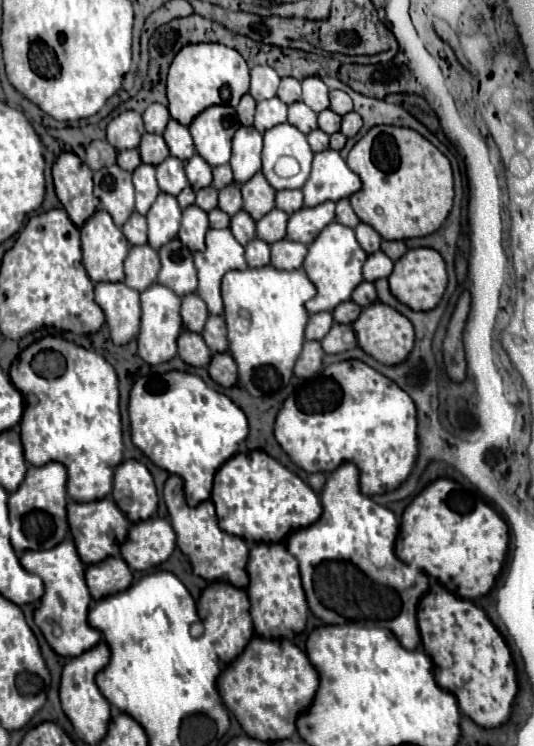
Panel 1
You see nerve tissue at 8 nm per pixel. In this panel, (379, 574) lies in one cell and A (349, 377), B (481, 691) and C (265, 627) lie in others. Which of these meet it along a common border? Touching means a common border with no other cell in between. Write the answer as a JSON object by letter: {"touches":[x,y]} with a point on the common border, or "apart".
{"A":{"touches":[359,476]},"B":{"touches":[416,613]},"C":{"touches":[304,592]}}

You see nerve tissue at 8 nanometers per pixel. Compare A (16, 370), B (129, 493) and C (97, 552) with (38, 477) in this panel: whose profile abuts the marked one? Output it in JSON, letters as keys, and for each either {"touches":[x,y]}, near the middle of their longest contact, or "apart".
{"A":{"touches":[62,465]},"B":"apart","C":{"touches":[67,519]}}

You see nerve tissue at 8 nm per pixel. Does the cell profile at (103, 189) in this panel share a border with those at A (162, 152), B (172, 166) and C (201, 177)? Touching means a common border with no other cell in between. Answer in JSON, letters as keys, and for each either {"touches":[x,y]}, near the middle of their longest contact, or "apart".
{"A":"apart","B":"apart","C":"apart"}

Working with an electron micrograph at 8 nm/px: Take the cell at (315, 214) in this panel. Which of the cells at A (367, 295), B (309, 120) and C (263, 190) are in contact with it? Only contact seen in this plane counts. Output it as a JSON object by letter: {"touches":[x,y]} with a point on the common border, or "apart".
{"A":"apart","B":"apart","C":"apart"}

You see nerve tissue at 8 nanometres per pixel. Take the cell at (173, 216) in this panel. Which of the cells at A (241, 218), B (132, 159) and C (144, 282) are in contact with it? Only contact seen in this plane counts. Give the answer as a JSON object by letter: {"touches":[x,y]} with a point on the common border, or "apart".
{"A":"apart","B":"apart","C":{"touches":[152,247]}}

